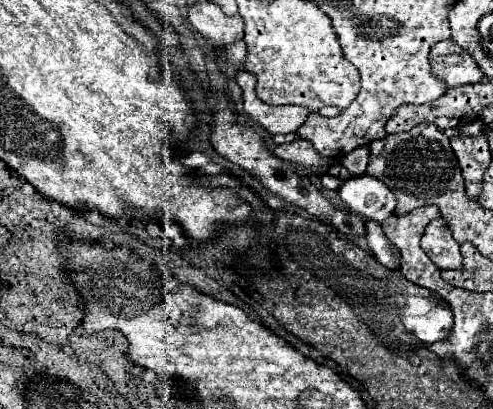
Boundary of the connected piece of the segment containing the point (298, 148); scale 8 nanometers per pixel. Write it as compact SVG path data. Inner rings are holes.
M295 139L293 143L279 145L279 147L273 149L273 153L283 161L305 165L305 167L325 167L325 165L331 167L331 165L337 165L335 159L327 159L327 157L321 157L319 153L315 153L313 145L305 139Z

